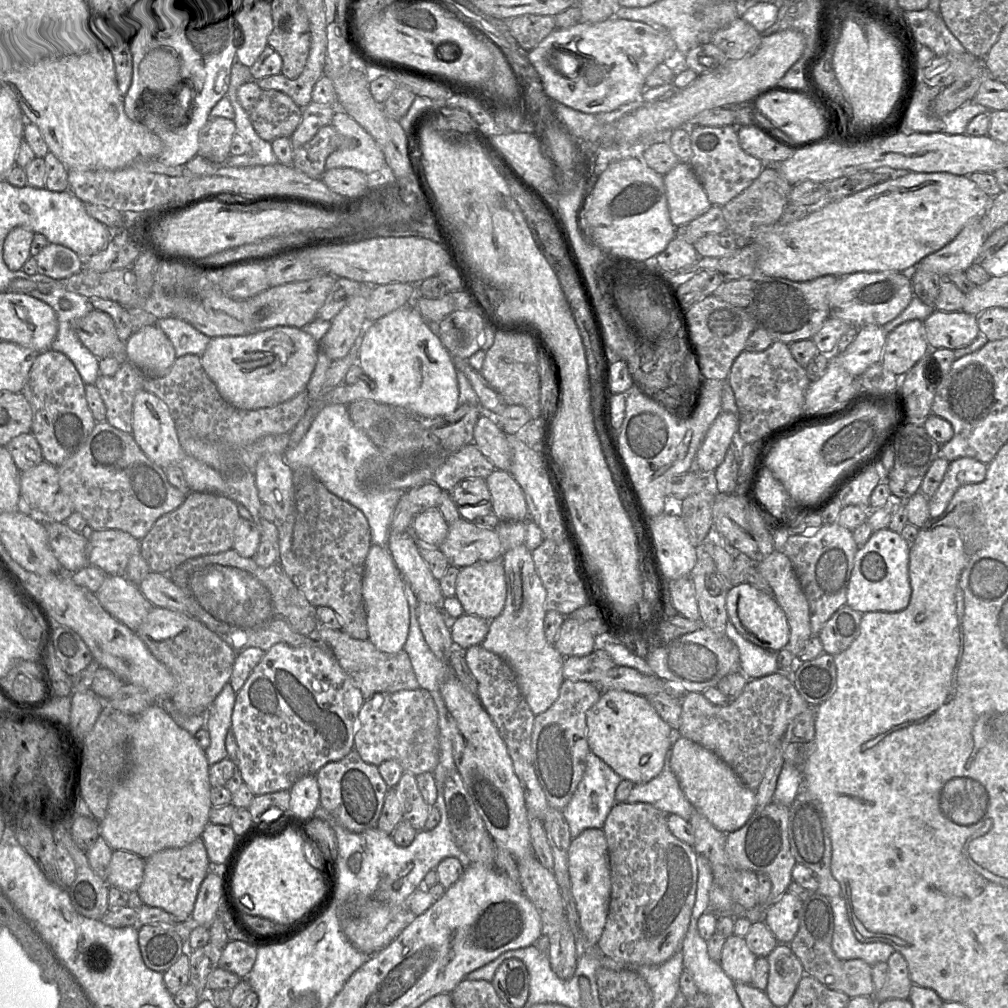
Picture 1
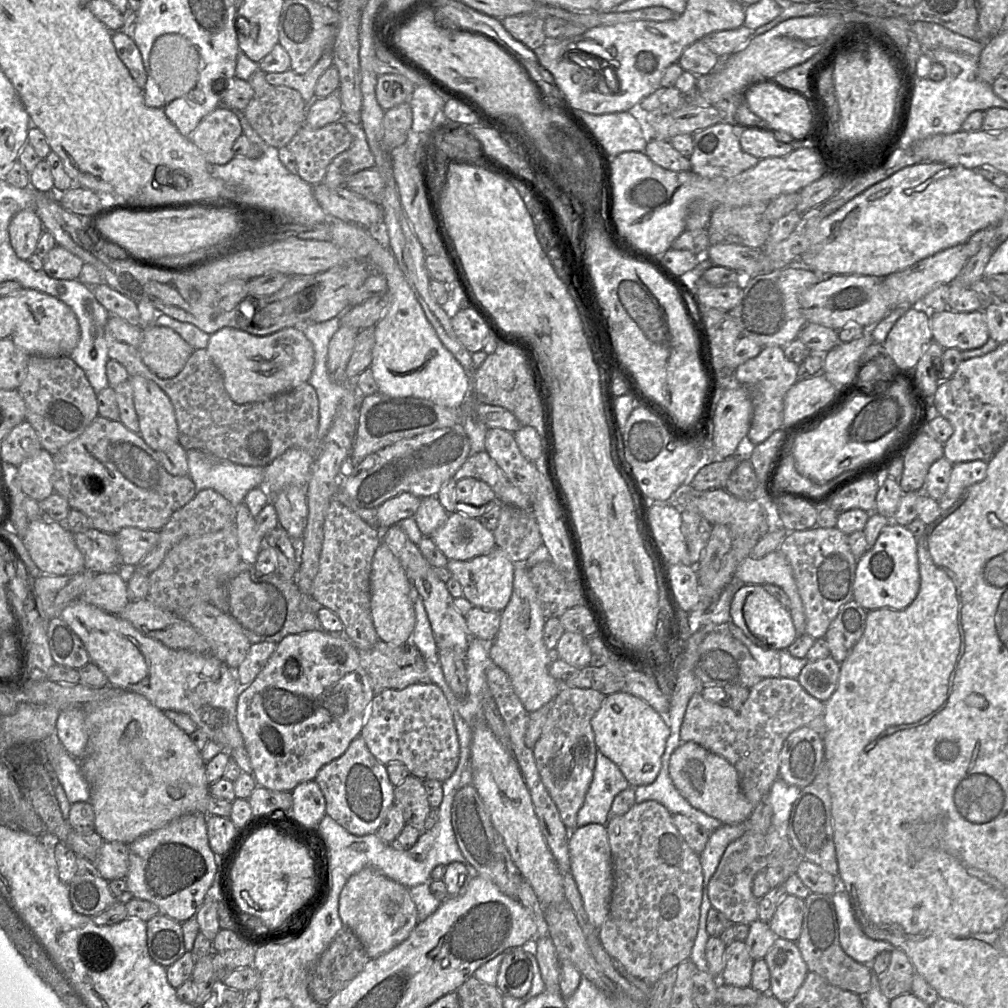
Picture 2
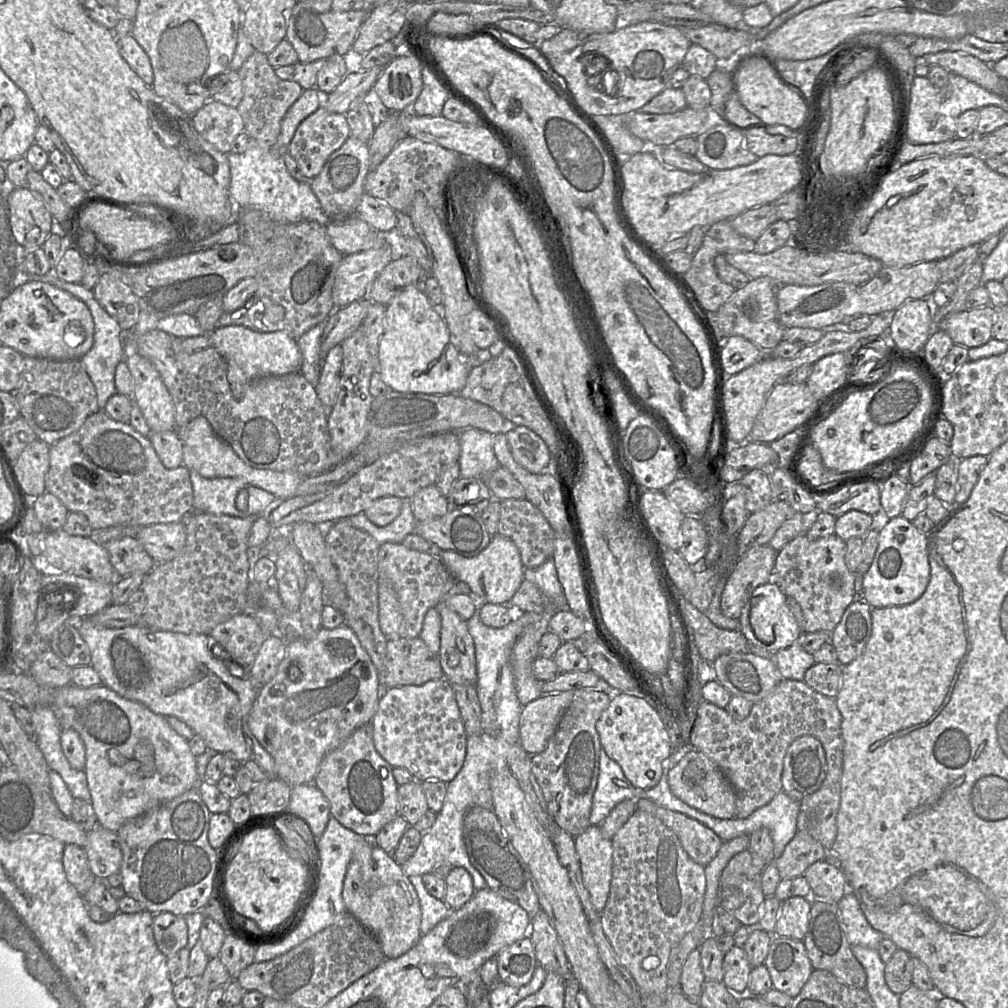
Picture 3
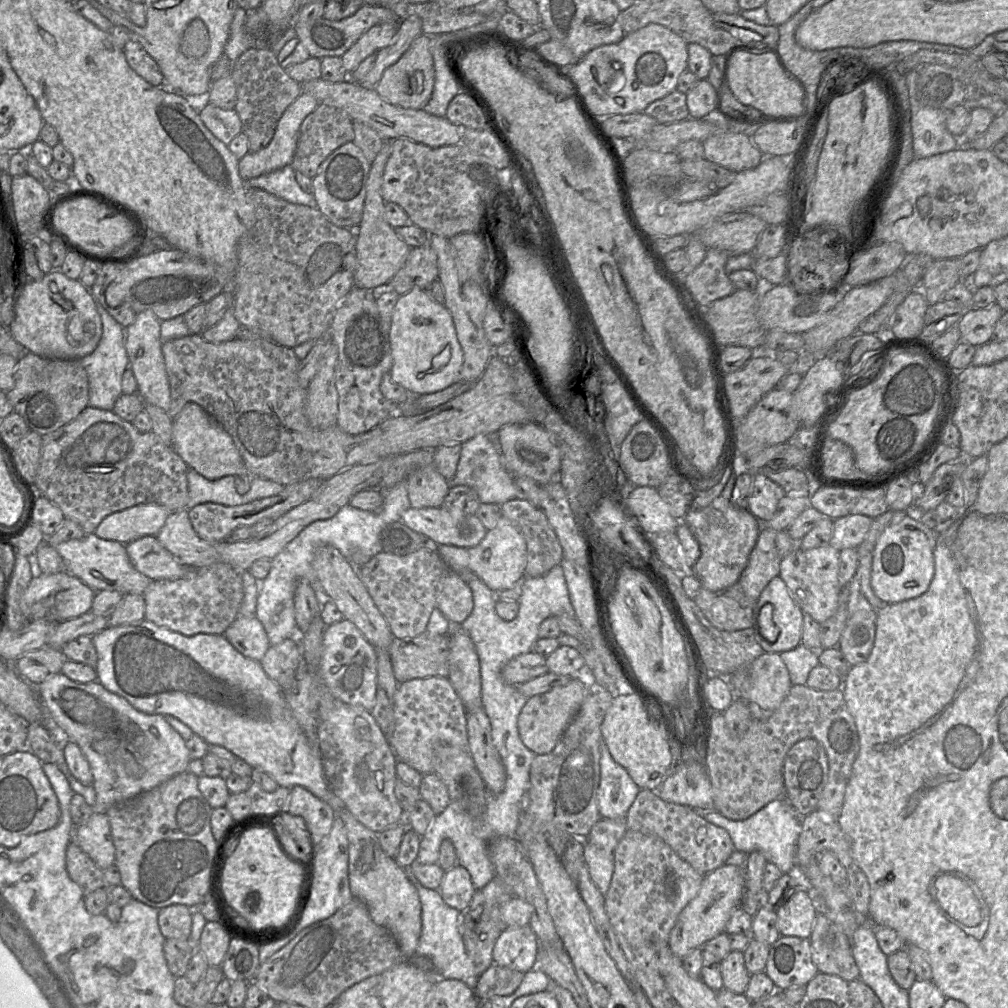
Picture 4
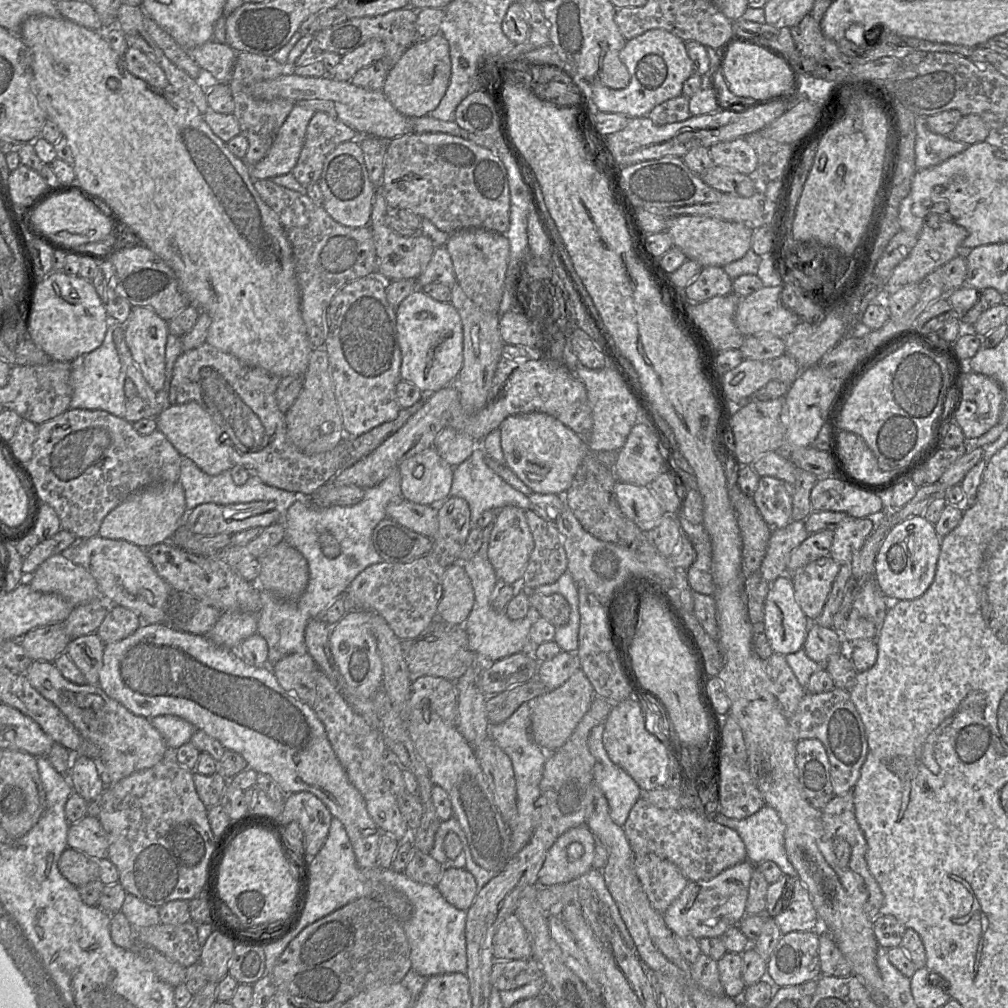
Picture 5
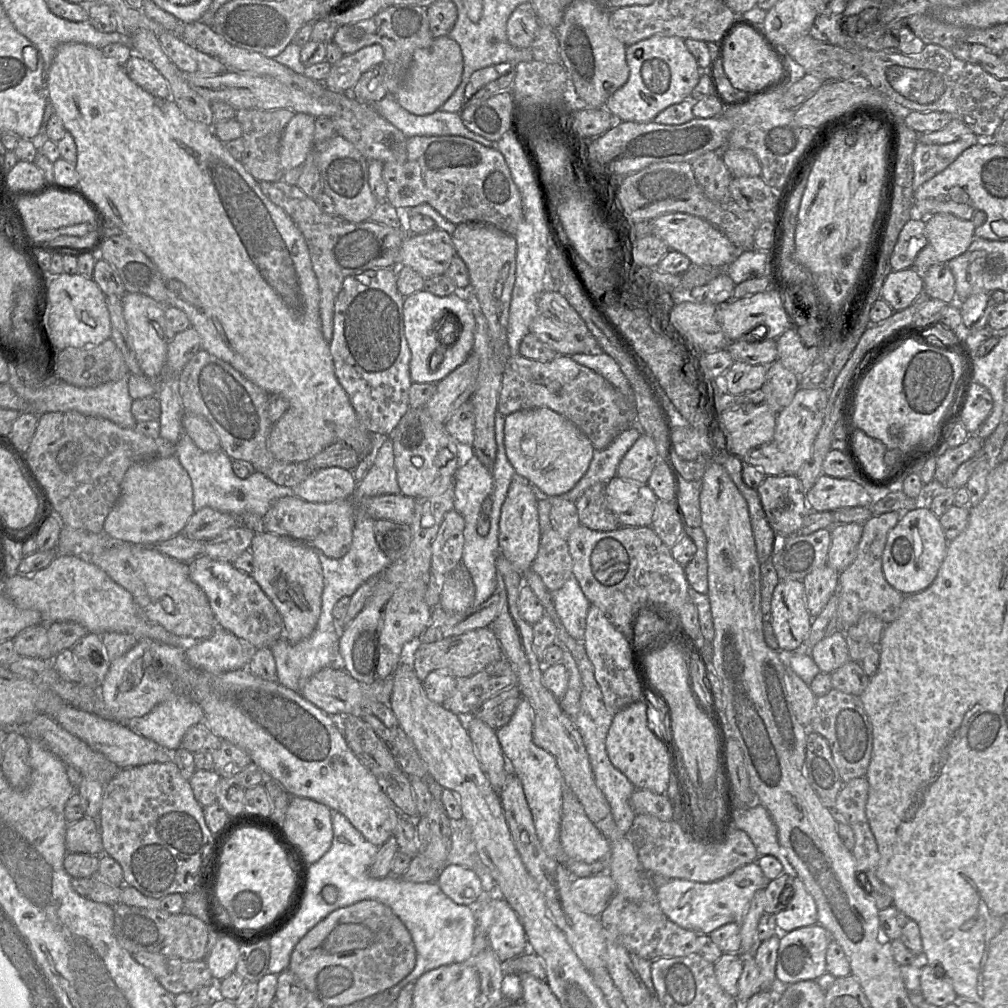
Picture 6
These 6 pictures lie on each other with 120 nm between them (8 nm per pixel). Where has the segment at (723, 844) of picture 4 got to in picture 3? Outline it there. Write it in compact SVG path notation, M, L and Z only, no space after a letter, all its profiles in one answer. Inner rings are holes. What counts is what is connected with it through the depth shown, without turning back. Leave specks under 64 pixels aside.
M637 798L636 810L647 812L660 819L679 838L688 856L705 867L717 855L723 841L716 833L680 812L672 811L655 804L646 798Z

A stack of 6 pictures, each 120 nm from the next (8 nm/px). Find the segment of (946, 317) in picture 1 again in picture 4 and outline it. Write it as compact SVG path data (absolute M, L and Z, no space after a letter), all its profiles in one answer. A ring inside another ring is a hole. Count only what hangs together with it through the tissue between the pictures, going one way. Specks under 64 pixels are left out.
M998 304L982 309L967 309L959 322L961 340L973 346L981 346L991 341L991 335L1004 311Z

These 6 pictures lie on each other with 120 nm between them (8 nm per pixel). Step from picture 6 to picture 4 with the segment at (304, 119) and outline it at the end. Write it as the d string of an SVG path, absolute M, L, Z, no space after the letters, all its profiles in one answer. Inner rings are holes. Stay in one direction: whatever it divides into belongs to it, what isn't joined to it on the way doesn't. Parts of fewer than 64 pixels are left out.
M301 93L284 111L278 121L275 134L270 143L258 152L249 152L239 160L239 175L244 181L276 171L292 163L296 152L300 126L304 119L319 105L319 101L310 94Z

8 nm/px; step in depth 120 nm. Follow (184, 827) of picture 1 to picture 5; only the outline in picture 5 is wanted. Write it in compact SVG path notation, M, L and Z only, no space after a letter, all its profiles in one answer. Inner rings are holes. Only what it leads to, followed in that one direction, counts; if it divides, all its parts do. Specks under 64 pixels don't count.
M33 661L31 663L31 665L26 669L26 671L23 673L23 675L25 676L25 678L28 680L28 682L30 683L30 685L36 690L38 691L45 699L49 700L50 702L52 702L63 714L64 716L73 724L73 726L75 727L75 729L80 733L80 735L86 739L87 741L91 742L92 744L96 745L98 748L99 748L99 757L98 759L93 759L93 760L98 760L99 762L99 766L101 767L101 770L102 772L104 772L104 789L107 785L112 785L112 784L115 784L117 783L118 781L120 781L121 779L135 773L135 772L138 772L138 771L142 771L142 770L145 770L145 769L148 769L148 768L151 768L153 766L155 766L156 764L160 763L164 758L168 757L169 754L170 754L170 751L169 749L167 748L167 746L165 745L160 733L152 726L152 724L150 723L150 719L147 719L145 717L142 717L142 716L137 716L135 714L133 714L132 712L130 712L127 708L125 708L121 703L117 702L116 700L110 698L99 686L98 684L96 685L92 685L92 684L89 684L89 683L85 683L85 684L82 684L82 685L77 685L75 683L72 683L71 681L67 680L66 678L64 678L62 676L62 674L60 673L60 671L56 668L56 666L53 664L53 662L47 662L47 661Z

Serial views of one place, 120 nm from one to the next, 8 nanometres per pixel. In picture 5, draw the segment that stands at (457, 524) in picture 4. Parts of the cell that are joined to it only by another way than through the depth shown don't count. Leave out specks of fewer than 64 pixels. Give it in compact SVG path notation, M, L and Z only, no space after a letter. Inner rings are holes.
M392 501L386 507L386 518L391 518L408 529L433 538L438 530L437 510L430 505Z

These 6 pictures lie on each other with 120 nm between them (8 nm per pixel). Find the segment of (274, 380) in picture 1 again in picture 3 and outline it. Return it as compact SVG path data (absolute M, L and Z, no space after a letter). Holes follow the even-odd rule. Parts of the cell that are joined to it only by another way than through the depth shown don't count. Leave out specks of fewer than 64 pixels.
M227 325L206 334L210 335L211 347L226 361L227 380L235 399L241 399L247 385L255 379L300 372L302 356L297 341L286 332L261 333L241 325Z

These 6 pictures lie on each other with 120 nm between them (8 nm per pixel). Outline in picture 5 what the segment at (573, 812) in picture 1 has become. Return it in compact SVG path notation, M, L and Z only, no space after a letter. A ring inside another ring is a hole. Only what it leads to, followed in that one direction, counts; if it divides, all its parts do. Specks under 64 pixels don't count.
M604 722L594 727L588 739L590 753L595 759L594 782L608 801L612 820L623 827L643 791L627 772L609 758L603 745L604 728Z

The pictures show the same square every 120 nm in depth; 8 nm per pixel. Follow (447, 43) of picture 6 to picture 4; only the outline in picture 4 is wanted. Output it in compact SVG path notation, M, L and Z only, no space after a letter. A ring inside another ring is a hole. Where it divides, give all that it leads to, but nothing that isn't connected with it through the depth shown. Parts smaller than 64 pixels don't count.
M419 35L400 59L387 68L375 87L377 93L387 102L408 109L423 109L431 99L435 70L430 51L431 36Z

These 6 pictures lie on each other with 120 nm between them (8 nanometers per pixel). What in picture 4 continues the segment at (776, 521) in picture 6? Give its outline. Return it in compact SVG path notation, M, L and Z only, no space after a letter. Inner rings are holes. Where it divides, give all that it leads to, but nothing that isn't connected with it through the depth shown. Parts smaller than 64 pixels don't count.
M763 472L753 474L748 510L761 522L769 521L778 502L786 495L781 486L771 481Z

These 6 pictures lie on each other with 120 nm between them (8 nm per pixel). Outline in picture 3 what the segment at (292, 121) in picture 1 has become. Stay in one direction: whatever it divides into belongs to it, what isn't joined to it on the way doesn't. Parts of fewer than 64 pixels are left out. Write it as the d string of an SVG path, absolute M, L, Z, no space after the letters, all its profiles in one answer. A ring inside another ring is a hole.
M258 51L247 58L237 73L243 89L243 97L237 110L244 122L244 132L261 147L272 148L280 135L282 119L304 90L294 81L280 79L269 64L267 55Z

